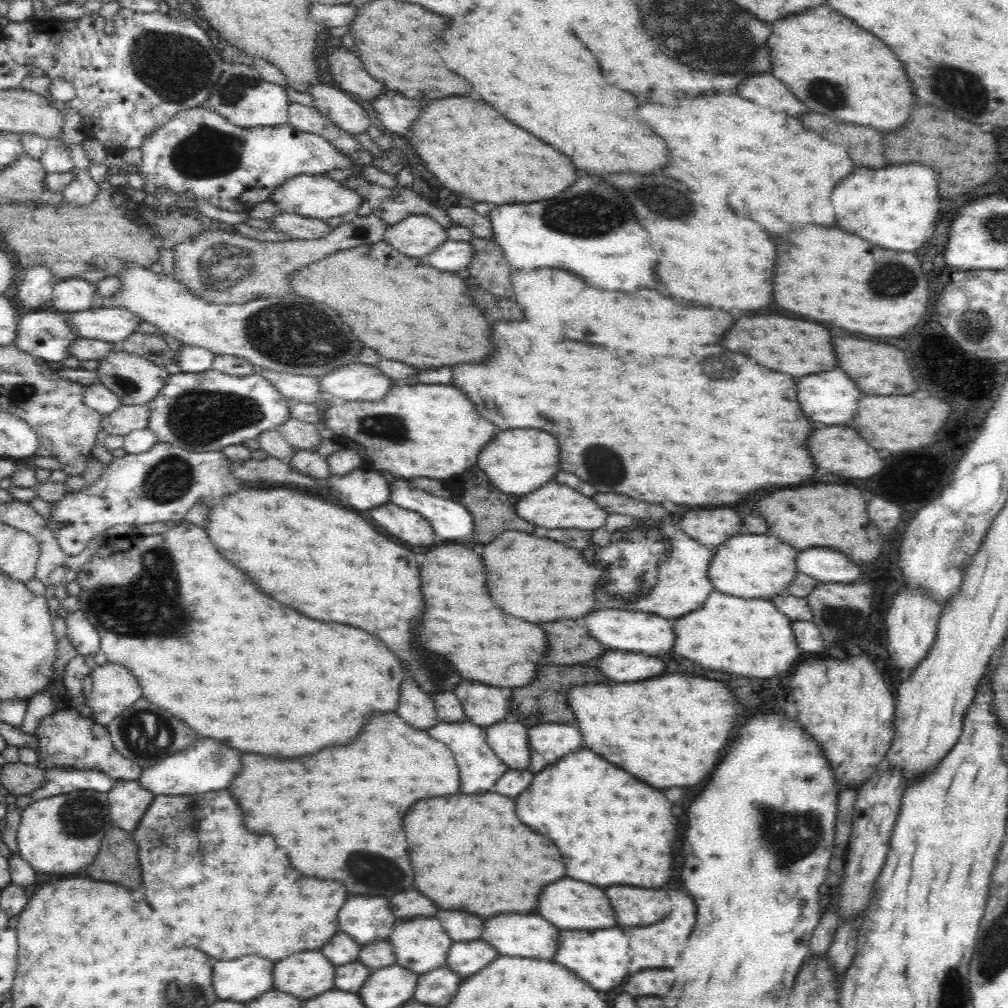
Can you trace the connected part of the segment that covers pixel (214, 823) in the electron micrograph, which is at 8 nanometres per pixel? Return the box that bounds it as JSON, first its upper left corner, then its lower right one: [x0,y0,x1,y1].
[129,790,346,962]

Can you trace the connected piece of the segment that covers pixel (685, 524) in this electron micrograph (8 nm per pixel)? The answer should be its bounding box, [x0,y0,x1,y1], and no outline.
[679,508,740,553]

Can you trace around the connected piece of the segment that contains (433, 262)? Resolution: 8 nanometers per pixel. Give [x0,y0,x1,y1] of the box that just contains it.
[427,239,472,273]

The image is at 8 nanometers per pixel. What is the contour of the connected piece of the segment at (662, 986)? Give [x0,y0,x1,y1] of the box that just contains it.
[624,968,674,996]

